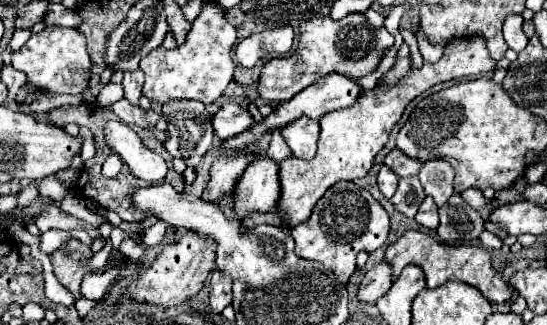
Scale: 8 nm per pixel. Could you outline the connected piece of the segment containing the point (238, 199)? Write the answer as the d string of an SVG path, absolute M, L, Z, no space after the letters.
M261 157L255 159L239 177L231 193L231 207L237 219L245 219L253 211L273 213L277 209L279 197L279 163L269 157Z

